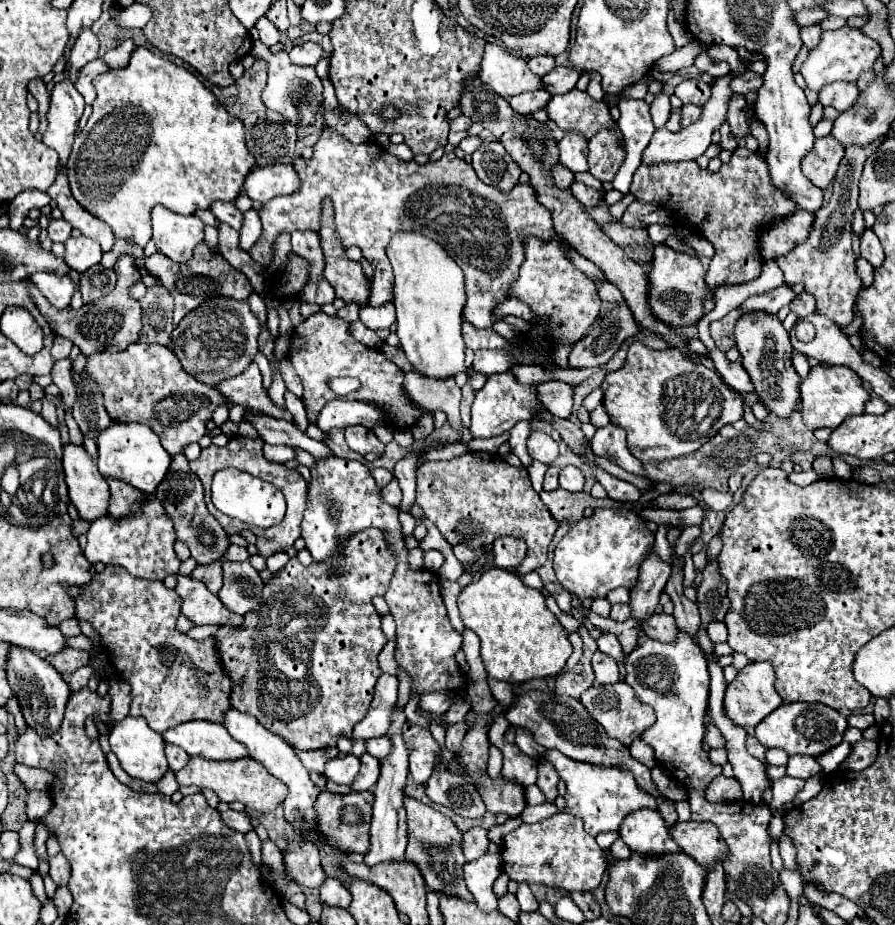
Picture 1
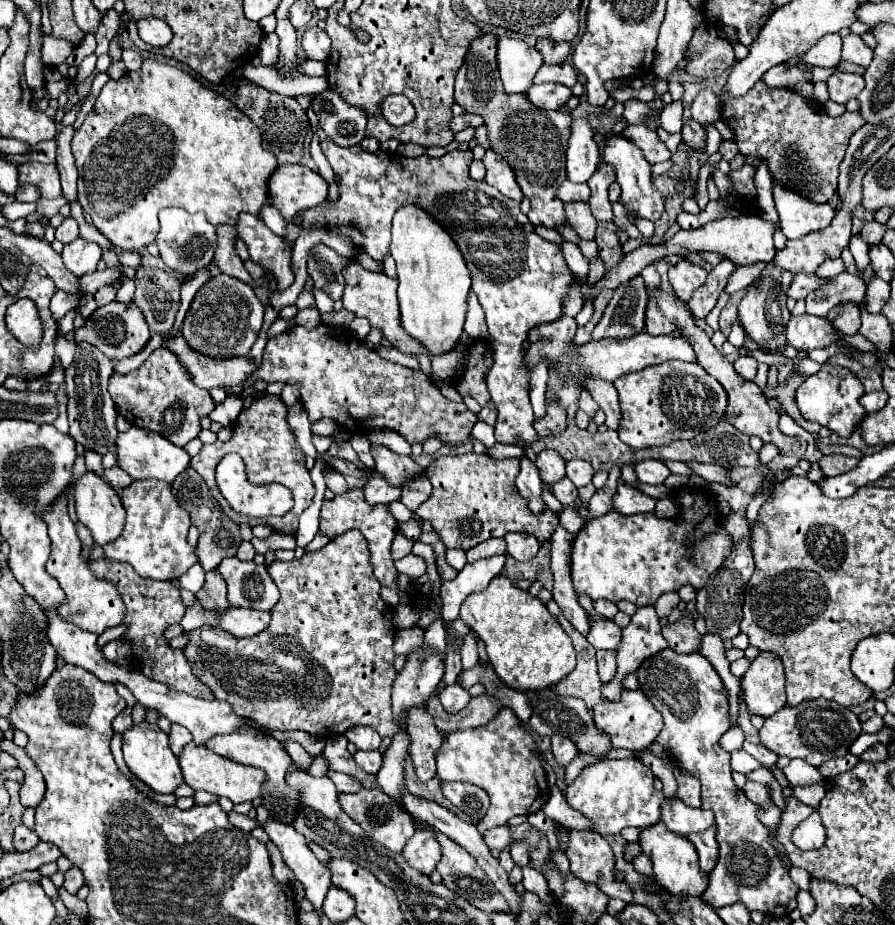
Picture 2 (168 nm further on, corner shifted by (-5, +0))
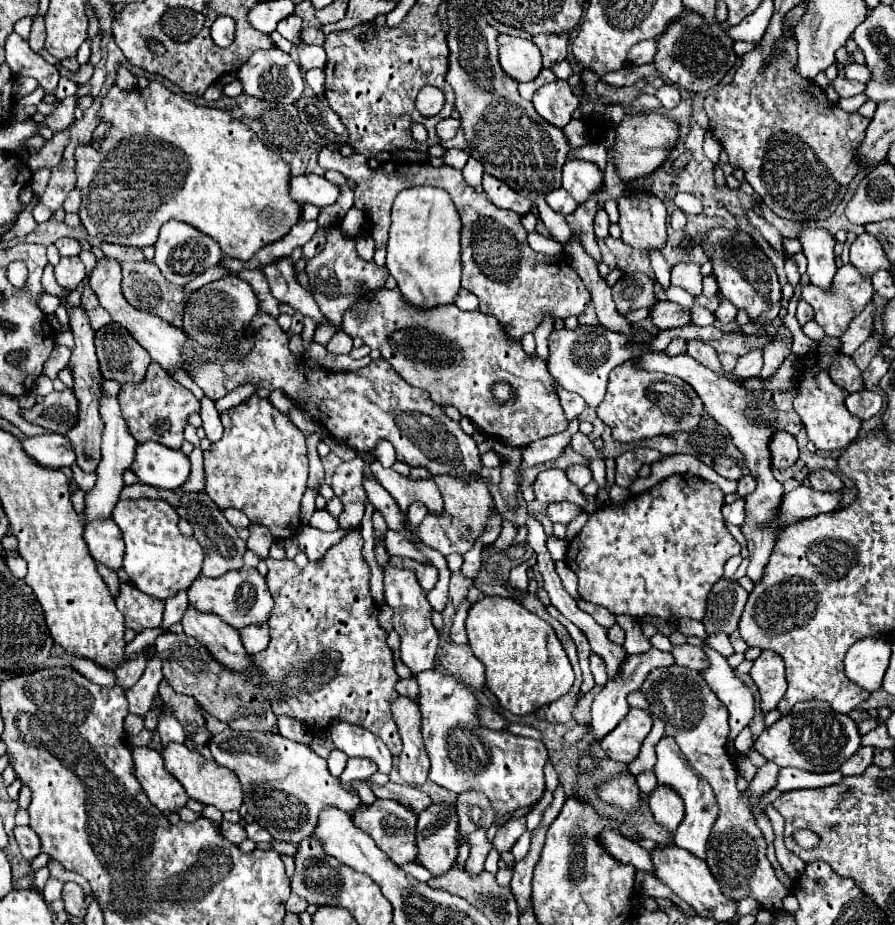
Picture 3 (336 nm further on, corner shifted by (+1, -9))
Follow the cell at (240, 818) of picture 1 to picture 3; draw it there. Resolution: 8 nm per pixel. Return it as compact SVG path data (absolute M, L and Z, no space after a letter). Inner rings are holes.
M223 821L223 823L221 823L221 833L223 833L225 839L229 839L229 841L235 843L235 845L239 845L239 843L243 843L243 841L247 839L247 833L245 833L245 829L243 829L239 823Z

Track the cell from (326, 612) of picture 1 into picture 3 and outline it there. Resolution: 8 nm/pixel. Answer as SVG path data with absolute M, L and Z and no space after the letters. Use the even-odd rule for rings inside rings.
M353 531L347 533L345 539L329 547L321 565L309 563L307 567L297 567L289 559L267 559L267 585L275 601L275 607L267 621L271 629L271 643L267 651L253 655L255 663L263 669L263 679L257 679L257 683L253 679L251 683L251 679L245 679L241 673L219 667L219 663L209 655L209 651L193 637L167 631L155 641L155 653L163 663L163 681L167 681L175 693L193 697L205 711L209 711L219 721L273 711L275 715L295 717L309 729L323 731L333 719L343 719L377 735L389 747L391 755L397 757L401 751L401 739L389 707L391 701L395 701L397 697L395 683L399 681L399 677L395 673L393 653L387 645L387 633L377 623L379 607L369 593L371 569L365 563L361 549L363 537L361 533Z

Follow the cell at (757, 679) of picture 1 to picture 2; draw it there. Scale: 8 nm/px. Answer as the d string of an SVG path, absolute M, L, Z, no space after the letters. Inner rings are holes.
M761 652L741 678L741 700L751 714L769 718L787 706L785 674L781 660L771 652Z

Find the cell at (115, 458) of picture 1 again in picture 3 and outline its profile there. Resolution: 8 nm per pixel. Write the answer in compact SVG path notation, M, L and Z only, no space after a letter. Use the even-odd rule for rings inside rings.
M155 441L137 445L137 455L131 471L141 483L159 489L179 489L189 477L189 457L183 451L163 447Z

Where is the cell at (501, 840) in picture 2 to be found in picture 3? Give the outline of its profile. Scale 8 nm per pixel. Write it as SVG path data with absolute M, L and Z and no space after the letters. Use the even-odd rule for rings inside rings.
M513 817L509 819L505 825L501 825L501 829L497 831L495 839L493 839L493 847L497 851L509 851L513 847L513 843L527 831L525 825L525 817Z

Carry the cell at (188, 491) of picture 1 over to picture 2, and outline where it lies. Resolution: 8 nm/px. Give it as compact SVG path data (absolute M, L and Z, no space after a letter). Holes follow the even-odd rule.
M189 466L189 470L185 470L185 474L179 474L175 478L173 486L173 496L177 498L177 502L191 514L191 524L197 526L199 530L199 562L203 566L203 570L215 570L223 558L227 556L235 556L239 544L241 544L241 536L239 536L239 526L235 526L217 506L217 502L213 500L213 496L209 494L209 488L205 482L201 482L201 476Z

